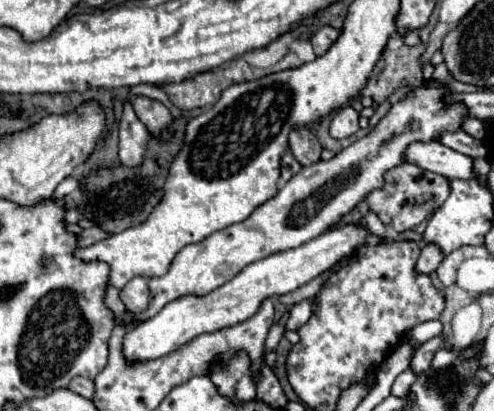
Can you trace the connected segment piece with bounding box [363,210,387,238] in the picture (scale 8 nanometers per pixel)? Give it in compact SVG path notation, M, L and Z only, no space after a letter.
M367 212L365 214L365 218L363 218L363 222L365 222L365 226L369 228L369 232L373 234L373 236L379 236L379 238L387 238L387 228L383 226L383 222L375 216L375 212Z

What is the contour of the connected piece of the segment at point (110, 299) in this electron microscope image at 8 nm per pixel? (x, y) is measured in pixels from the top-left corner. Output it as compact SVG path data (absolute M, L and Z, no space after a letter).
M109 286L107 288L107 294L105 294L105 304L113 310L113 314L119 318L119 316L123 316L125 314L125 304L123 304L123 300L119 298L119 288L113 288L113 286Z

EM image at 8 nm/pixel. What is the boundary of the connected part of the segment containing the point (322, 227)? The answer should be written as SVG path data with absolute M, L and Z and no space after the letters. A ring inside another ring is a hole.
M425 80L419 88L411 90L403 100L393 104L389 112L373 126L369 134L355 140L349 148L335 154L327 162L317 162L303 168L295 174L275 198L261 204L247 220L239 224L231 224L223 230L213 232L201 242L185 246L177 260L173 260L173 268L165 276L149 278L151 300L149 308L141 314L125 314L125 322L129 320L147 320L155 316L167 302L177 300L187 294L203 296L227 280L231 280L237 272L241 272L247 264L267 258L275 252L297 248L315 236L323 234L331 226L335 226L345 214L349 214L359 202L363 202L373 190L385 184L385 174L399 164L405 162L405 150L413 142L435 142L445 132L461 130L463 120L469 116L469 110L463 102L447 102L445 96L449 88L443 82Z

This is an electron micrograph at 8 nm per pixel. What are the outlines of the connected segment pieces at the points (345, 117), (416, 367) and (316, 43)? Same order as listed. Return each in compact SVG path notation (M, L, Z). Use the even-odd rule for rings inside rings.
M351 106L337 110L331 120L331 136L333 138L347 138L347 136L355 134L359 130L357 118L359 118L359 114Z
M435 336L435 338L427 340L425 344L421 344L419 350L415 352L413 360L411 360L411 370L413 370L415 374L425 372L425 368L429 368L429 364L431 364L433 354L435 354L441 346L443 346L443 336Z
M331 26L321 28L321 30L319 30L317 34L313 34L313 38L311 38L311 44L313 44L315 54L317 54L317 56L323 56L323 54L335 44L337 38L339 38L339 30L335 30L335 28L331 28Z

